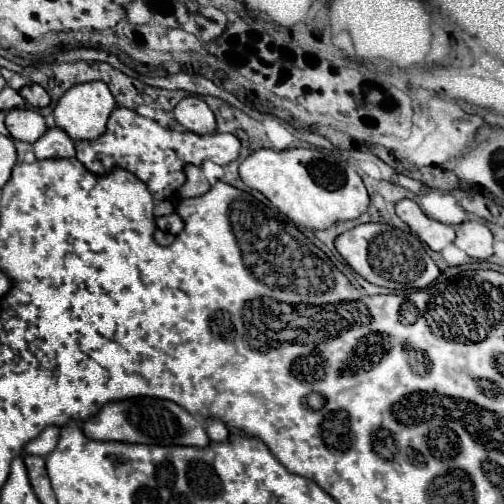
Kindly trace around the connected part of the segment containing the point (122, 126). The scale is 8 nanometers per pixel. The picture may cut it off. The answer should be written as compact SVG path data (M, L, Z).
M116 108L110 118L108 118L108 124L106 124L106 132L94 140L80 140L76 142L76 158L94 174L108 174L112 168L120 166L120 168L126 168L130 170L134 176L138 176L150 190L150 194L154 196L154 200L170 200L178 188L182 186L182 182L186 182L186 176L184 176L184 166L186 164L196 164L200 166L202 160L212 160L220 166L224 164L230 164L232 160L236 160L240 154L240 140L234 136L234 134L220 134L220 132L214 132L214 134L204 134L204 136L198 136L194 132L176 132L176 130L170 130L170 128L164 128L160 126L156 120L148 120L140 114L136 114L134 110L128 110L128 108Z

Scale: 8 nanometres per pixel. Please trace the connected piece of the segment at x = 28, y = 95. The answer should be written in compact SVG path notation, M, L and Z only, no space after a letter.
M26 84L22 90L20 90L20 94L22 94L22 98L26 98L26 102L28 104L32 104L34 108L44 108L44 106L48 106L50 104L50 96L48 96L48 92L40 86L40 84Z

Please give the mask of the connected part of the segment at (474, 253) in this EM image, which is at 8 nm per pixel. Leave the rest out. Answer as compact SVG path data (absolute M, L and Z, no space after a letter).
M462 222L456 230L454 244L474 260L488 260L492 256L492 232L484 222Z

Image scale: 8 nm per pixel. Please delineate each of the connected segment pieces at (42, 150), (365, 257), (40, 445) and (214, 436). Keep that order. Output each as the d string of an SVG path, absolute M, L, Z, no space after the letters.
M48 128L36 142L34 154L38 160L46 158L72 158L74 156L74 142L70 136L60 128Z
M358 224L340 234L334 244L340 256L350 264L350 268L376 286L392 290L426 288L440 274L438 266L428 256L426 246L418 238L412 232L404 232L390 224Z
M48 426L34 442L30 442L24 450L24 454L38 454L38 456L48 456L54 446L56 446L56 434L58 434L58 428L56 426Z
M216 418L206 420L206 432L212 442L226 442L228 440L228 428Z

